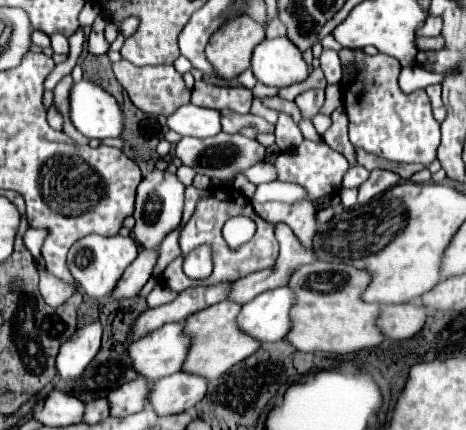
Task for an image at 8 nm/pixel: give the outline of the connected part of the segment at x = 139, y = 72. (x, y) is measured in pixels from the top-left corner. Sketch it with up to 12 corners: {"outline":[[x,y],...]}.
{"outline":[[113,64],[131,102],[171,116],[191,102],[173,66]]}

